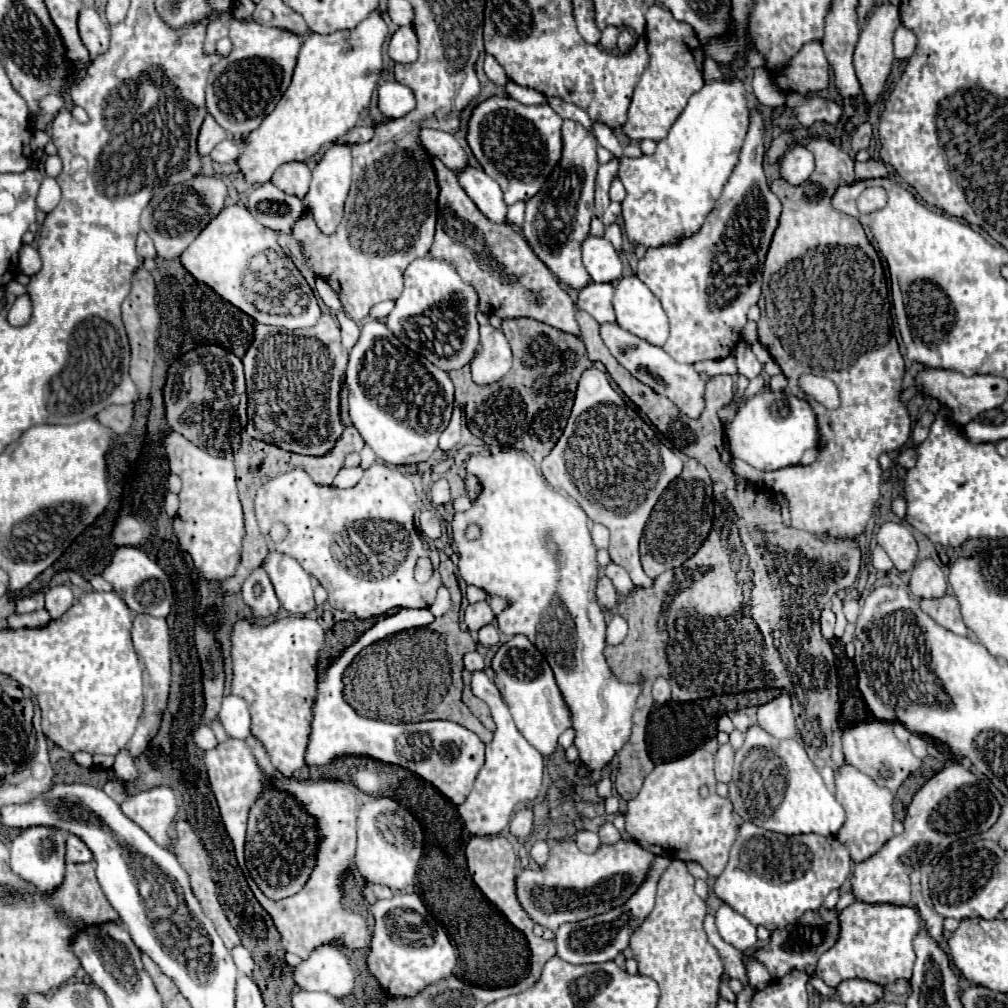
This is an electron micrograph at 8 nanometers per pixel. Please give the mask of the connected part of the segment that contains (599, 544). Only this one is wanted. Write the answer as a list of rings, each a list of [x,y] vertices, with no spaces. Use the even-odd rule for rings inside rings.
[[[592,524],[592,540],[596,548],[608,548],[608,528],[602,524]]]

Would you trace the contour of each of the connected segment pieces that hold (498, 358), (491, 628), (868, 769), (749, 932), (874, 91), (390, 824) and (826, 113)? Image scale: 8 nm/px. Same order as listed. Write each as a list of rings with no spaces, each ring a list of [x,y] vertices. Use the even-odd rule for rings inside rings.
[[[490,324],[480,326],[480,348],[474,358],[488,358],[470,362],[474,382],[482,386],[498,382],[512,366],[512,350],[502,330],[492,328]]]
[[[486,624],[484,628],[480,628],[478,632],[478,640],[482,646],[494,646],[500,640],[500,630],[494,624]]]
[[[864,722],[854,728],[848,728],[842,735],[842,746],[844,746],[844,760],[858,768],[860,772],[866,772],[876,784],[882,784],[896,792],[900,784],[908,778],[910,772],[920,768],[920,760],[912,754],[910,746],[906,742],[900,742],[894,732],[892,724],[888,722]]]
[[[722,904],[716,912],[716,926],[720,936],[734,948],[756,948],[756,926],[752,926],[742,914],[728,904]]]
[[[882,4],[872,12],[870,20],[860,30],[860,40],[858,40],[856,52],[854,52],[854,68],[856,68],[856,76],[858,76],[858,82],[860,82],[862,96],[866,98],[868,104],[876,104],[878,96],[884,90],[886,78],[888,78],[892,62],[894,62],[894,48],[892,48],[894,28],[898,28],[900,22],[902,20],[900,20],[898,8],[892,6],[892,4]]]
[[[376,798],[372,802],[366,802],[360,812],[358,812],[358,848],[356,848],[356,868],[364,876],[366,882],[372,884],[384,884],[390,888],[400,886],[402,890],[414,882],[420,858],[422,858],[422,848],[424,848],[424,832],[418,824],[418,820],[402,808],[398,802],[392,798]]]
[[[788,94],[786,96],[786,106],[802,106],[800,108],[800,122],[804,126],[812,126],[814,122],[822,120],[828,124],[836,124],[842,116],[842,108],[826,98],[820,96],[798,96],[798,94]]]

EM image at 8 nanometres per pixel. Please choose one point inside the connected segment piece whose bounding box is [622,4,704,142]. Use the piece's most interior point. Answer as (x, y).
(674, 73)

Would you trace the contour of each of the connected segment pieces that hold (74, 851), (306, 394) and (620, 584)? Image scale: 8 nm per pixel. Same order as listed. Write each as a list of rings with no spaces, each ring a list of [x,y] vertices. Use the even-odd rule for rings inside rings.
[[[70,834],[66,838],[66,862],[90,862],[92,860],[92,852],[88,850],[88,846],[74,834]]]
[[[322,314],[318,324],[304,330],[270,328],[254,322],[254,338],[242,358],[242,364],[248,386],[246,432],[252,438],[302,456],[324,456],[334,448],[344,430],[344,424],[340,422],[340,390],[348,364],[348,350],[340,342],[340,326],[332,314]]]
[[[608,564],[606,566],[606,576],[612,580],[612,584],[614,584],[614,588],[622,594],[622,596],[628,596],[630,592],[634,592],[636,590],[636,586],[634,586],[634,582],[630,580],[630,576],[628,576],[628,572],[622,568],[622,566],[618,566],[618,564]]]

